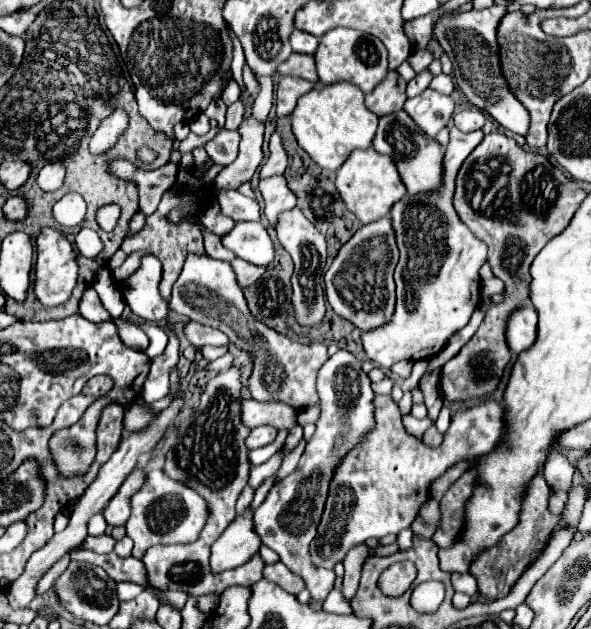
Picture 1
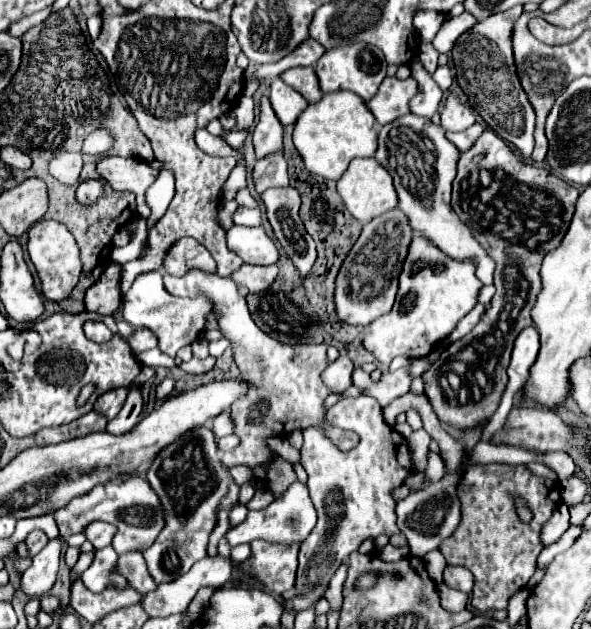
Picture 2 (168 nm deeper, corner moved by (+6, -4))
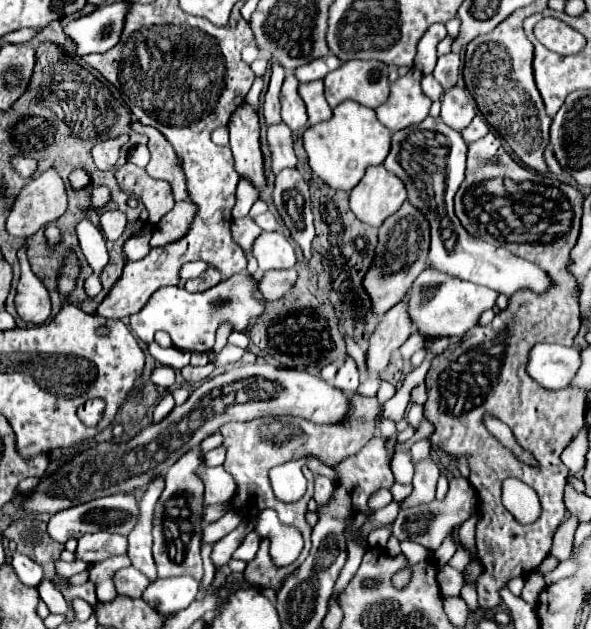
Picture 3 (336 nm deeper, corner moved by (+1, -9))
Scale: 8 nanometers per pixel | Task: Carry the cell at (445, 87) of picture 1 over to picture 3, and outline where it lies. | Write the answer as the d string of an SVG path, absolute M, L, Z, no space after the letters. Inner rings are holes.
M449 52L449 54L445 54L445 56L439 56L437 66L435 66L435 70L433 70L433 76L437 78L437 82L439 82L445 90L449 90L449 88L453 88L453 86L457 84L459 72L461 72L461 58L459 58L459 54Z

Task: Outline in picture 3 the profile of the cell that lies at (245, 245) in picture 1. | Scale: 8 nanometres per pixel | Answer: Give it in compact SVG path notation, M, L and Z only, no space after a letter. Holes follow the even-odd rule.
M261 232L251 248L261 270L293 268L297 258L293 244L281 232Z

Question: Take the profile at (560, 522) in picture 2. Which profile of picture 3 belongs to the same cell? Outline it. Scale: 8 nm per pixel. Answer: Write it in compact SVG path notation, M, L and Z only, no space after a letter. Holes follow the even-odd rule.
M531 572L526 579L525 586L522 590L521 598L526 602L537 605L538 597L545 588L544 577L540 573Z

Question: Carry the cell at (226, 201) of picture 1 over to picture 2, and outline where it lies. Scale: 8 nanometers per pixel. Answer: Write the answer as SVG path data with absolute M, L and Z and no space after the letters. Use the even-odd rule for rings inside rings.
M238 207L234 213L234 223L236 225L260 225L260 209L246 209L246 207Z

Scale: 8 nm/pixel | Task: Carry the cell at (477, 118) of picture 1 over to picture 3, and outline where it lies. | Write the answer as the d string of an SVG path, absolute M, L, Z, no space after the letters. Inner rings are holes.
M453 86L443 94L441 104L441 120L453 130L461 132L477 116L477 104L465 88Z

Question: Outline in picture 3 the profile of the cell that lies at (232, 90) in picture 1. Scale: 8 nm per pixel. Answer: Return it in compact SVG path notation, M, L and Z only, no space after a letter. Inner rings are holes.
M327 54L323 58L315 58L315 62L307 62L307 64L299 66L293 74L295 74L295 78L299 78L299 82L311 82L311 80L325 78L339 64L341 64L341 60L335 54Z

